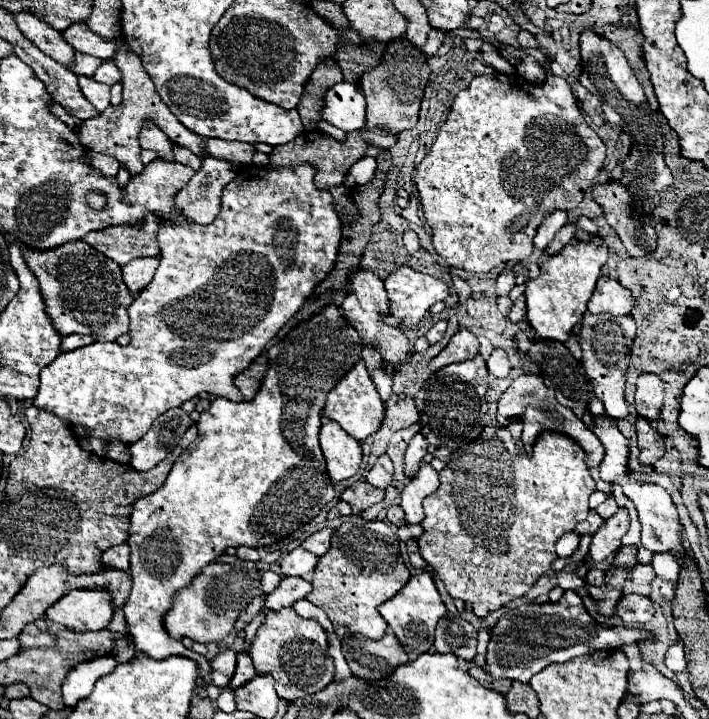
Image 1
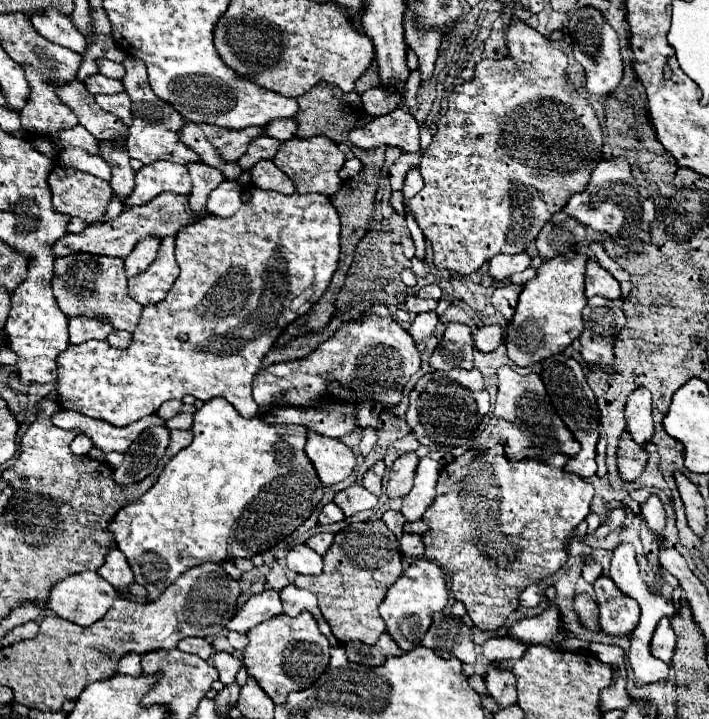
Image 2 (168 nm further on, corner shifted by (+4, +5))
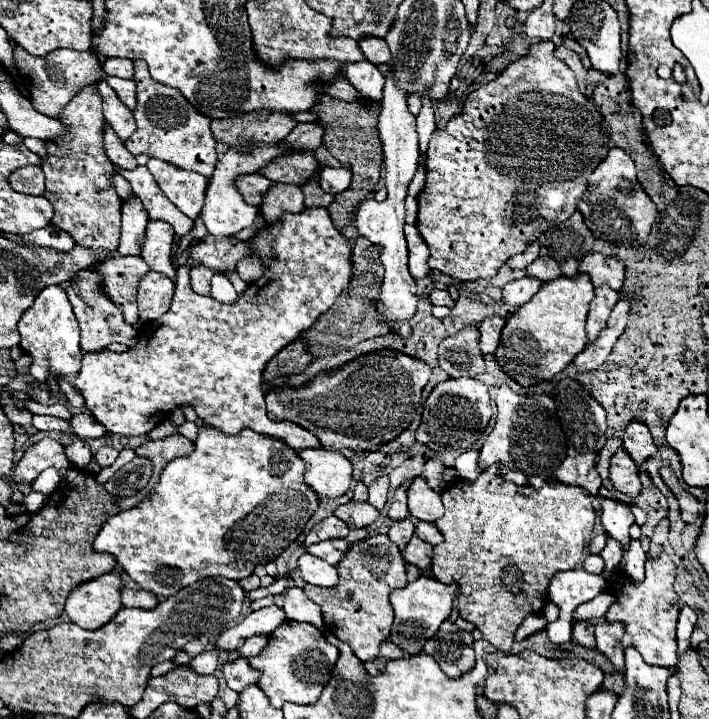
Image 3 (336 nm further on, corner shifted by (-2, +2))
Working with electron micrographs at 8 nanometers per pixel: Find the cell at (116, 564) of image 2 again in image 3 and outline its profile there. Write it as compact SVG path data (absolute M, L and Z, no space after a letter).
M122 572L122 580L124 580L122 604L126 608L142 608L142 610L148 610L148 608L154 608L158 604L156 594L140 588L138 584L134 584L134 580L130 580L130 576L126 576L126 572Z

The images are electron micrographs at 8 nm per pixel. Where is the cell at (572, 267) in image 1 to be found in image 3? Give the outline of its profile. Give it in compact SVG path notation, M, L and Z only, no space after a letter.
M576 274L572 278L560 276L552 282L546 282L530 302L520 306L508 318L494 360L512 380L516 380L524 388L552 380L588 344L584 326L592 298L594 286L586 274Z

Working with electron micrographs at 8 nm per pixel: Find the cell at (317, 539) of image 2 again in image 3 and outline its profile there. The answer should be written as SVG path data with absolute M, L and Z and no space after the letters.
M336 538L336 540L324 540L324 542L318 542L318 544L310 546L306 552L312 554L312 556L316 556L316 558L326 560L326 562L332 564L332 566L336 566L336 564L344 558L344 554L348 552L348 548L350 548L350 544L348 544L346 540Z

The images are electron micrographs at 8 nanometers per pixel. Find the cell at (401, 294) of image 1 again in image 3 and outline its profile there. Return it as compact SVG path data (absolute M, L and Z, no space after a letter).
M432 290L430 300L432 300L434 306L448 306L448 308L454 308L454 300L450 298L450 294L448 294L446 290Z

